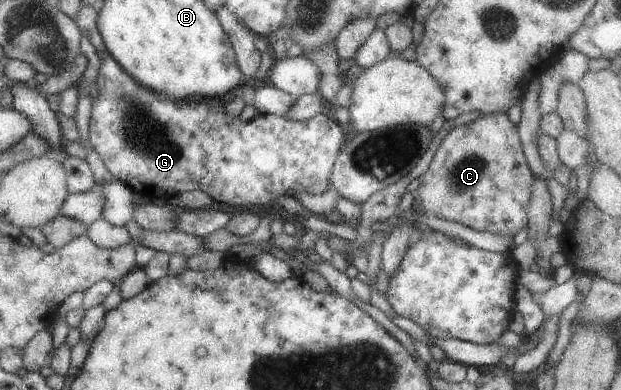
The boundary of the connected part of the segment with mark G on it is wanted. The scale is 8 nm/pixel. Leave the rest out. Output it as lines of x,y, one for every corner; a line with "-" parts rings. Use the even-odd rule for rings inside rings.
108,53
99,56
100,66
98,73
92,83
96,90
96,95
91,100
90,117
88,119
88,149
94,150
102,160
104,167
113,175
114,179
127,185
132,192
160,198
166,202
171,194
180,193
188,190
198,190
206,193
213,201
228,203
234,207
244,207
244,205
270,205
275,203
281,195
286,197
295,197
297,193
311,193
318,195
324,193
329,188
329,173
334,160
343,144
342,133
339,124
332,118
328,112
320,112
305,120
292,121
282,116
274,114
257,114
248,121
242,121
237,117
226,118
223,113
223,107
218,106
211,100
205,106
195,103
193,107
186,107
183,102
168,101
163,96
158,96
152,90
145,88
134,81
121,67
108,55

